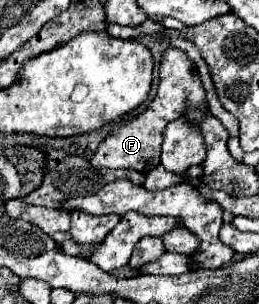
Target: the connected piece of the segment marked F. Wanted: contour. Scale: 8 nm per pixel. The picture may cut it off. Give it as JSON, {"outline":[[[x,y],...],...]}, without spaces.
{"outline":[[[168,47],[162,53],[158,93],[156,93],[154,101],[150,103],[150,107],[144,113],[140,113],[138,117],[122,123],[120,127],[114,127],[112,133],[98,145],[90,163],[96,169],[102,169],[102,167],[120,169],[120,167],[124,167],[124,169],[134,169],[140,173],[148,173],[156,165],[160,165],[162,131],[170,121],[182,117],[182,101],[186,101],[186,97],[202,97],[202,101],[206,101],[200,77],[190,73],[190,69],[192,69],[192,61],[186,57],[186,53],[182,53],[176,47]]]}

